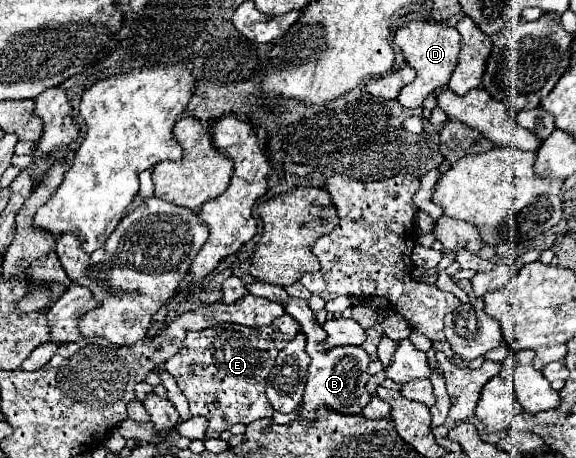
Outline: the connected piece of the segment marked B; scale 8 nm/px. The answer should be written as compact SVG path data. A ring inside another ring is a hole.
M257 281L253 285L247 285L247 291L251 295L265 297L269 301L281 303L285 313L289 313L293 319L297 319L301 331L307 337L307 355L311 357L311 363L309 363L309 371L307 371L307 387L305 387L303 407L301 407L299 419L313 421L315 419L315 409L319 409L319 407L331 407L335 411L349 413L349 415L361 413L361 409L369 403L369 393L367 393L369 355L367 355L367 351L359 345L351 345L351 347L349 345L339 345L339 347L333 347L333 349L325 349L325 345L321 345L321 341L325 341L325 331L315 321L314 312L309 309L308 302L305 299L291 297L283 287Z

